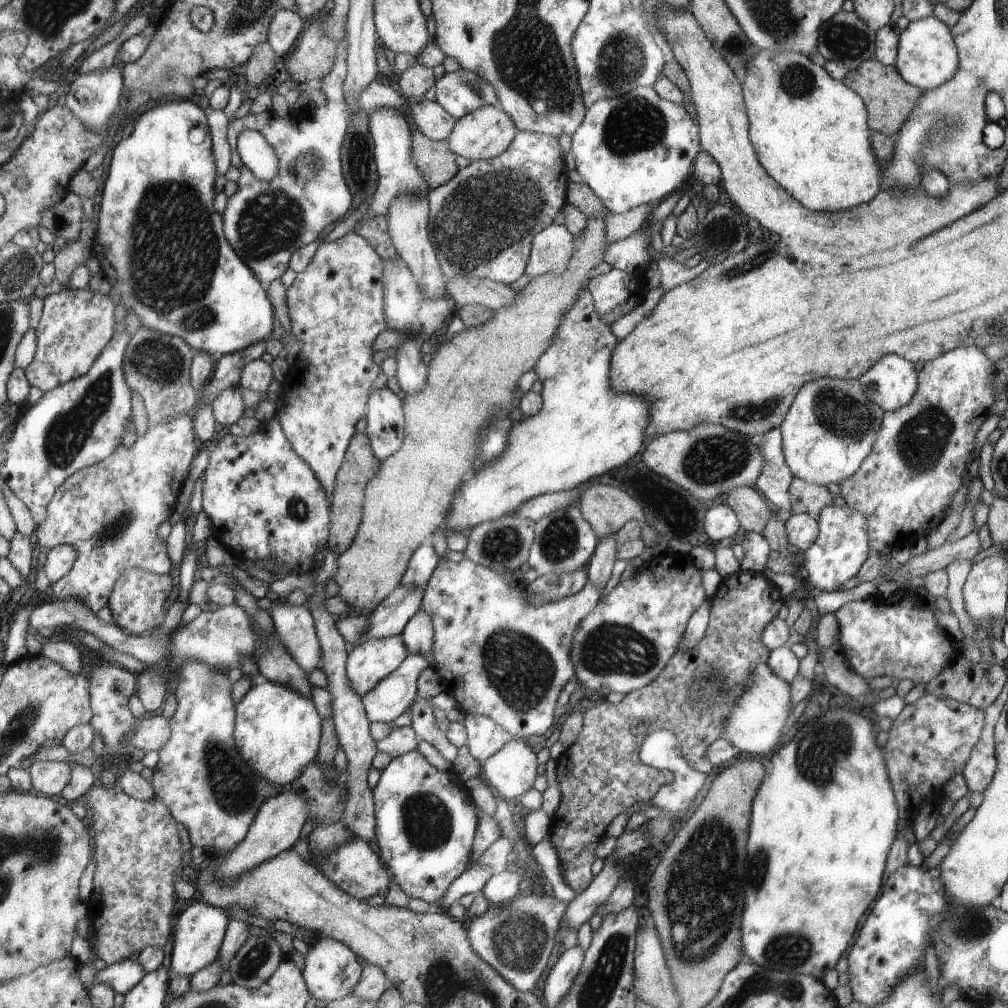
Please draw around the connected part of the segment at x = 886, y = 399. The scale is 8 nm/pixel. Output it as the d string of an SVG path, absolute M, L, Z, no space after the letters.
M889 354L857 379L865 396L880 406L884 412L893 412L907 405L915 396L919 374L915 374L913 364L895 354Z

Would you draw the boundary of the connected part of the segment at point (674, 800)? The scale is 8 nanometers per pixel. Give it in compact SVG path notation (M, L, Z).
M667 729L654 730L649 736L645 737L640 744L638 757L644 765L653 769L666 769L671 774L671 780L668 780L665 786L662 786L650 798L648 806L658 806L661 810L672 813L674 820L679 819L686 812L689 804L693 802L693 798L697 796L697 791L703 786L706 774L696 771L688 765L687 760L681 754L680 744L676 736L673 731Z

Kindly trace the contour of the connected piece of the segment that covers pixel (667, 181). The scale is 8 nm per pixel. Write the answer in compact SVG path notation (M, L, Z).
M638 86L620 97L601 99L584 112L584 120L572 132L570 150L574 154L575 169L581 182L585 183L599 198L605 210L620 213L652 200L663 199L665 194L683 178L693 162L693 156L699 152L697 125L683 104L662 99L652 87Z

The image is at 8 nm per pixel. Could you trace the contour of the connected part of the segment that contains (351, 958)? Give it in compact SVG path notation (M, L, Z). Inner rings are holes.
M317 936L317 940L309 945L304 956L304 979L308 983L308 993L316 1000L327 1003L347 996L355 989L361 976L361 964L355 960L355 955L345 943L329 937Z

